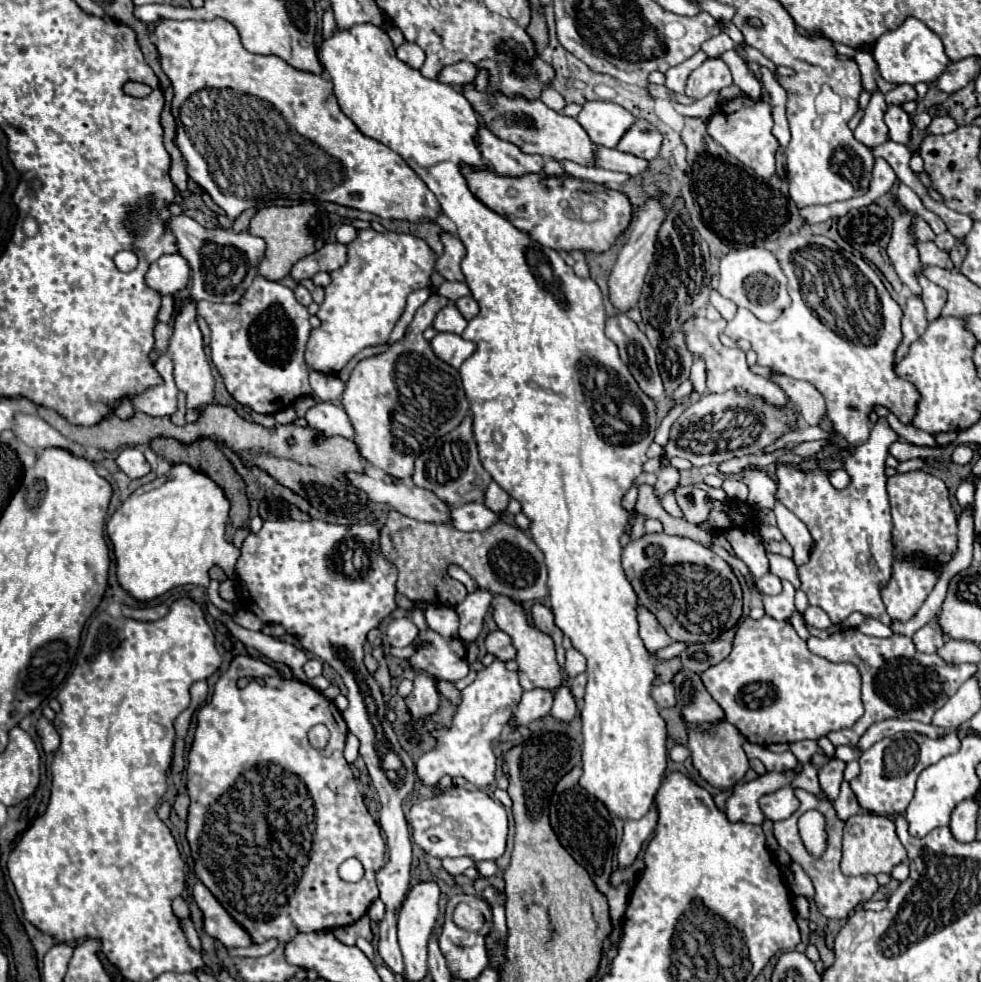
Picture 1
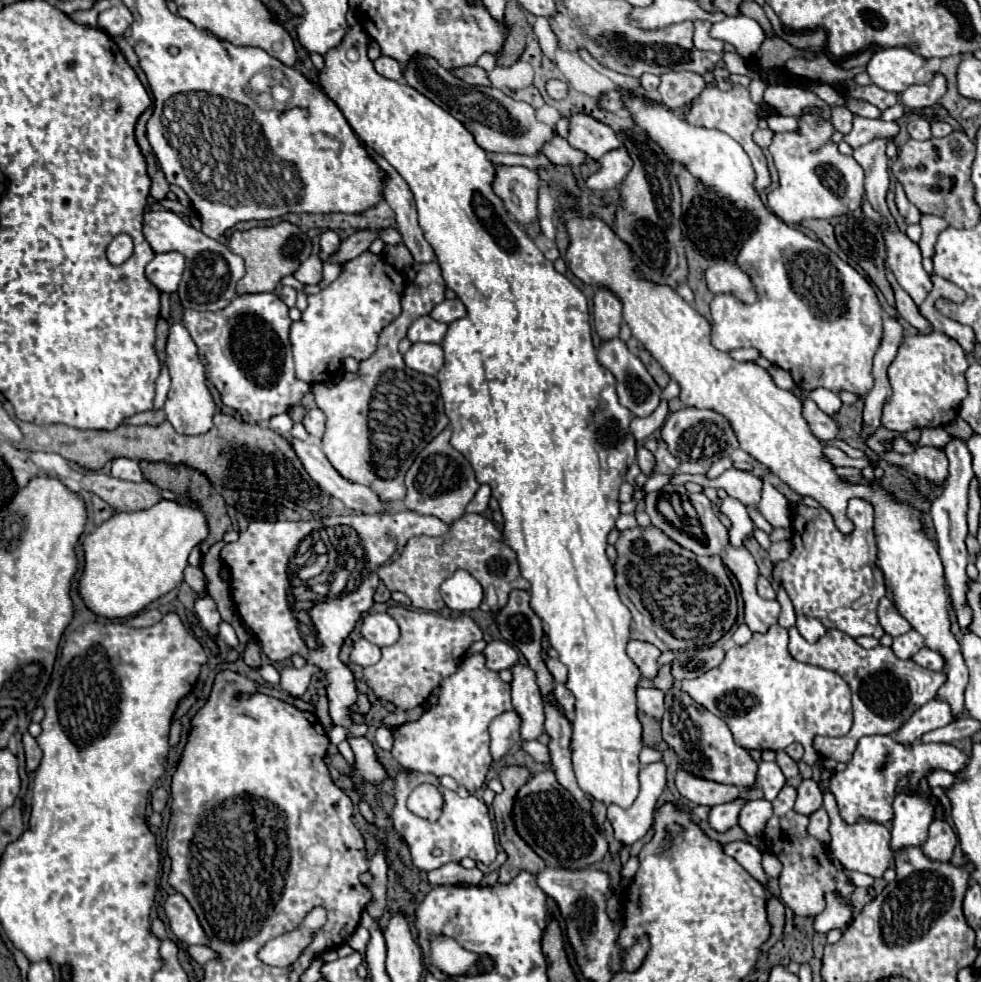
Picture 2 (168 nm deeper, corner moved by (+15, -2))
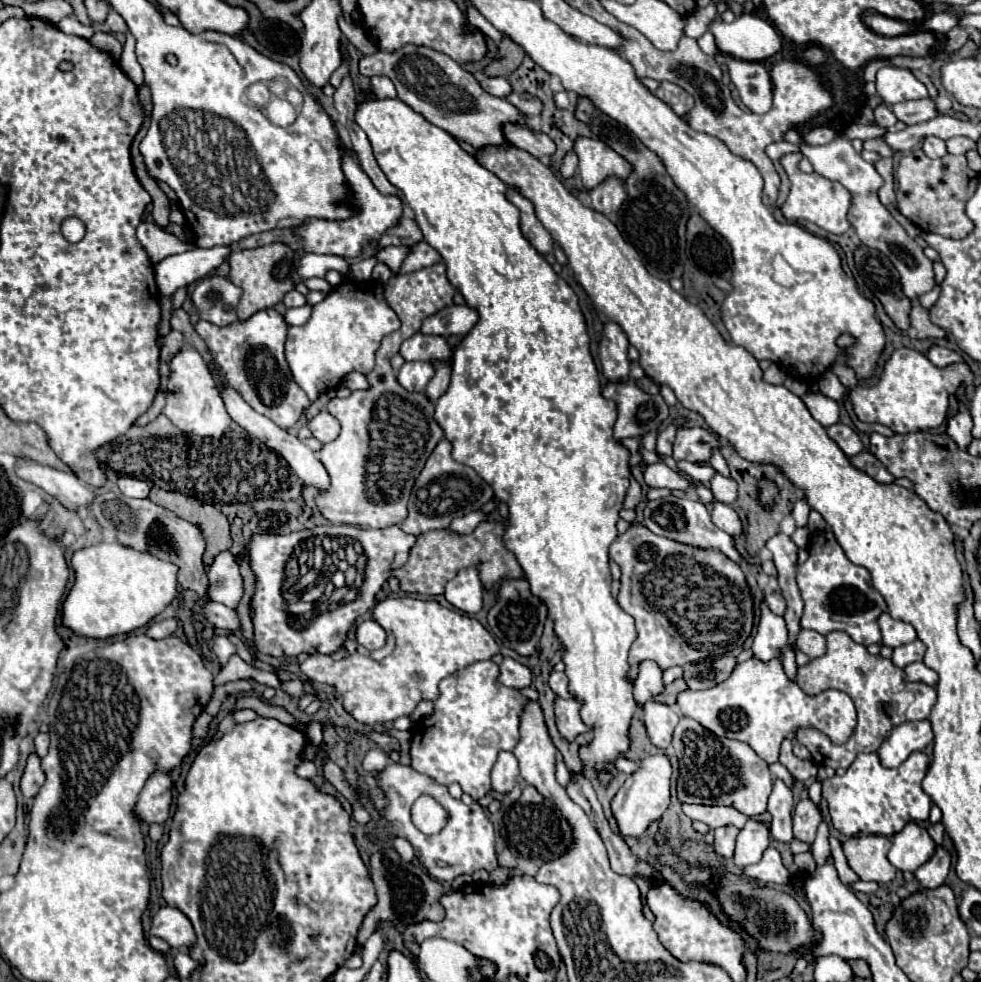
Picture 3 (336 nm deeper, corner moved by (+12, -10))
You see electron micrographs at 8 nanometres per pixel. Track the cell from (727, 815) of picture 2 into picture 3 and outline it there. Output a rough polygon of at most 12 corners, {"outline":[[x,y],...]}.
{"outline":[[715,828],[715,852],[731,858],[737,828]]}

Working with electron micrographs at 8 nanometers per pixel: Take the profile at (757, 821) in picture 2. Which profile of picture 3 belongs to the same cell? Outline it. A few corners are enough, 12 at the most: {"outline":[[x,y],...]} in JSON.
{"outline":[[749,818],[739,830],[735,864],[761,860],[769,846],[765,822]]}

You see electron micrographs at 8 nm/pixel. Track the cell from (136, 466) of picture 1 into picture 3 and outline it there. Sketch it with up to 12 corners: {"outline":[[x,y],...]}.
{"outline":[[133,476],[117,480],[119,490],[131,498],[147,498],[153,484]]}

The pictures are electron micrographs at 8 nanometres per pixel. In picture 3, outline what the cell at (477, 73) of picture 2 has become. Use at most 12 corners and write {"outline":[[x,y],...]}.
{"outline":[[485,78],[485,92],[505,98],[507,78]]}

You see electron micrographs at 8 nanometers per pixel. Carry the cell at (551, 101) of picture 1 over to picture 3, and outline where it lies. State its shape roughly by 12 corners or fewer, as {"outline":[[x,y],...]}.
{"outline":[[511,92],[507,100],[525,116],[539,116],[543,102],[537,96]]}

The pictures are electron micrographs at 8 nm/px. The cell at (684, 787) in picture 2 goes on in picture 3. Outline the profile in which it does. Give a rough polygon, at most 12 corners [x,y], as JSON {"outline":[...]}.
{"outline":[[683,804],[691,820],[711,830],[733,824],[743,828],[747,816],[731,806]]}

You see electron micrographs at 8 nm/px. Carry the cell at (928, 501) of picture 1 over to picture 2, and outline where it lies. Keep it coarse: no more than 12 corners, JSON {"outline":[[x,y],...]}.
{"outline":[[880,600],[878,620],[892,638],[912,630],[892,600]]}

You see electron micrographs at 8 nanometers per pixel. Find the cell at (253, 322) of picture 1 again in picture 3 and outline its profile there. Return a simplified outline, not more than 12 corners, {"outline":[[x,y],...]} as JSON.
{"outline":[[275,308],[195,324],[227,384],[279,428],[311,404]]}

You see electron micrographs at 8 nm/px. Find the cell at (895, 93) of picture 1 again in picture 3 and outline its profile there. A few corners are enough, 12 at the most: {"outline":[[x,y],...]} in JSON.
{"outline":[[885,102],[875,108],[877,124],[893,128],[897,122]]}

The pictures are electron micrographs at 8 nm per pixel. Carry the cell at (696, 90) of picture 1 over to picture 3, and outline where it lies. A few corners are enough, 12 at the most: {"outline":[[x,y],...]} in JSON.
{"outline":[[661,82],[655,96],[685,116],[695,104],[689,92],[671,82]]}

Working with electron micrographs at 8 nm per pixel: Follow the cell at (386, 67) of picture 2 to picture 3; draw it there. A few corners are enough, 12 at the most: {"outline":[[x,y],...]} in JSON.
{"outline":[[373,76],[371,90],[377,98],[395,98],[387,76]]}

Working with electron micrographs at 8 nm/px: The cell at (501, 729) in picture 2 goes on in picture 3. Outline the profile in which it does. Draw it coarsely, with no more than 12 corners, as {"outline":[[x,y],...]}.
{"outline":[[499,752],[491,770],[491,786],[511,792],[519,776],[513,752]]}

